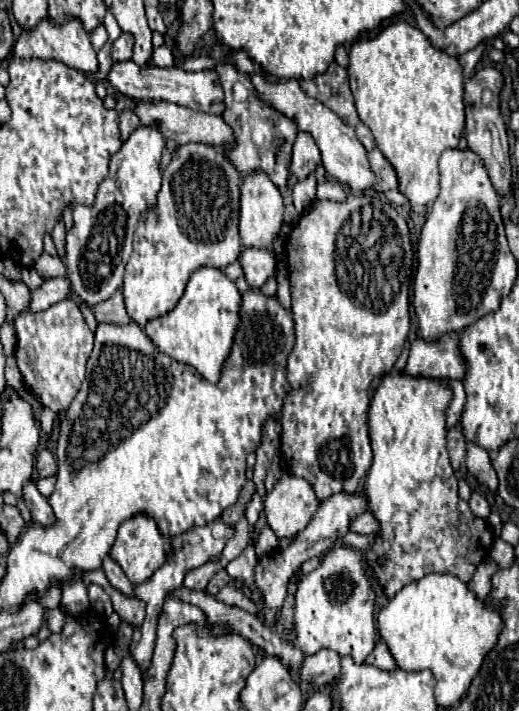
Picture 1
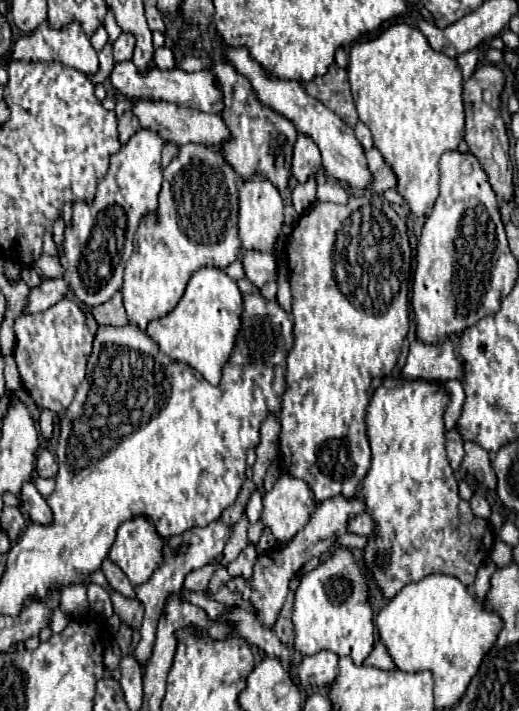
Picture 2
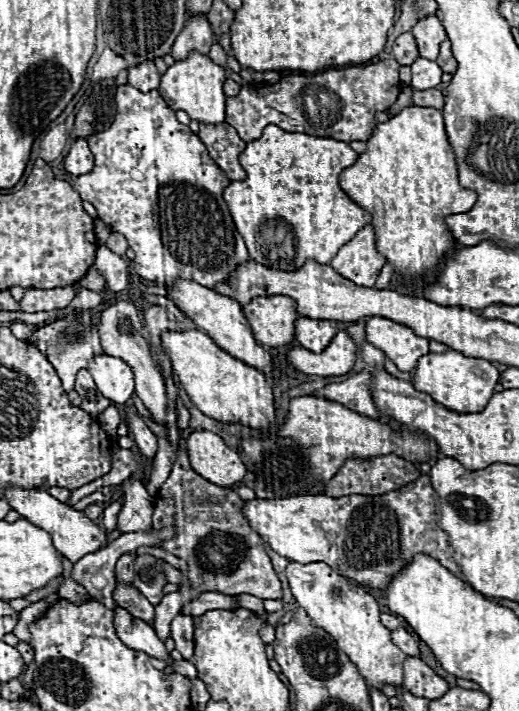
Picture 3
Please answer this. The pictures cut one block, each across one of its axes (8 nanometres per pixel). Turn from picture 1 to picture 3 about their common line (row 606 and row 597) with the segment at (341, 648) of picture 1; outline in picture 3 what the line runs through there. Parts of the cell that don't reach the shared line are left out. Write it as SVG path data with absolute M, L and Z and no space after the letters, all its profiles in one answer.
M290 562L286 566L286 578L298 606L308 612L314 626L324 628L350 656L368 686L382 688L382 684L402 684L402 662L408 656L392 644L390 630L380 622L380 606L374 596L324 562Z

